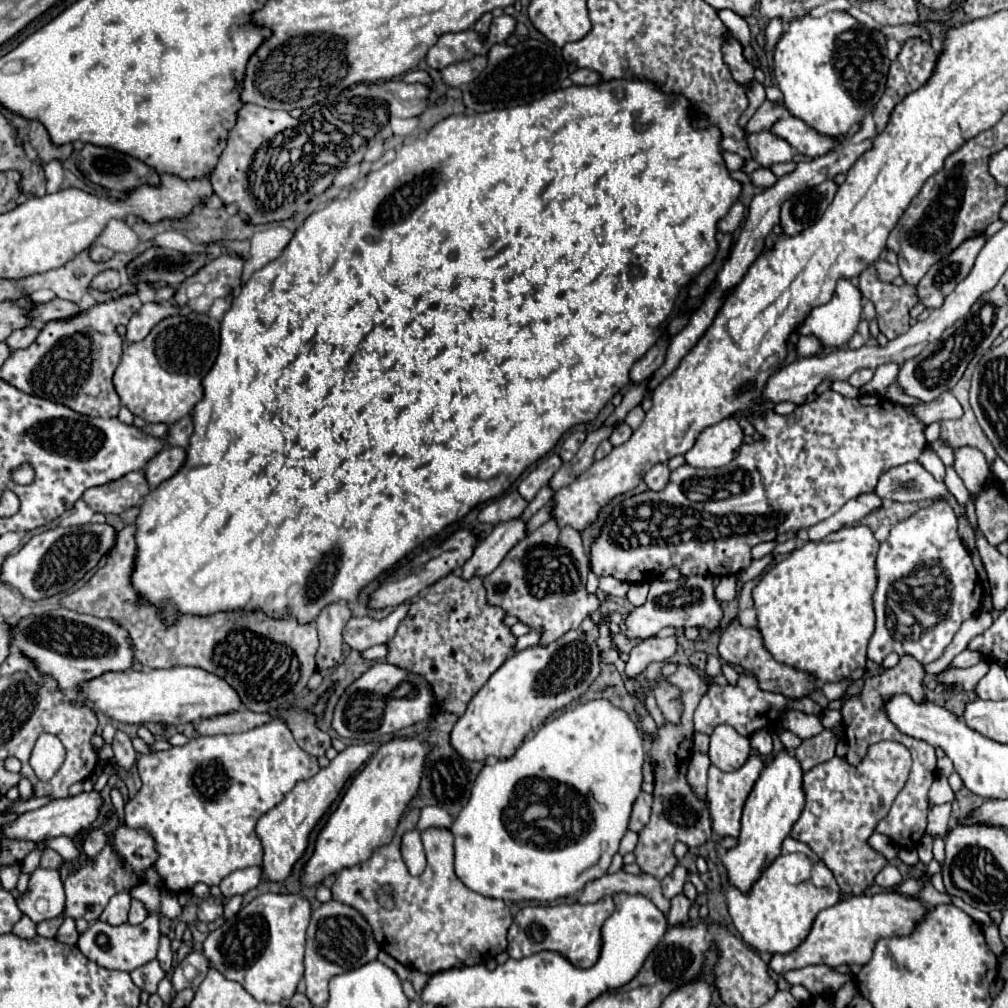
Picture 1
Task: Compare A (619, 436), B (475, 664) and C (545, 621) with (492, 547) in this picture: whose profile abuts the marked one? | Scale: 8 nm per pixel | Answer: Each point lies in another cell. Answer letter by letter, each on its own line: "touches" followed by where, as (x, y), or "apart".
A: apart
B: touches (468, 579)
C: touches (504, 555)

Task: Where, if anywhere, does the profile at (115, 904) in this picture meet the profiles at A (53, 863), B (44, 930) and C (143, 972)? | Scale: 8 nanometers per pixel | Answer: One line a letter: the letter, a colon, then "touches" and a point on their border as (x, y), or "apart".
A: apart
B: apart
C: apart

